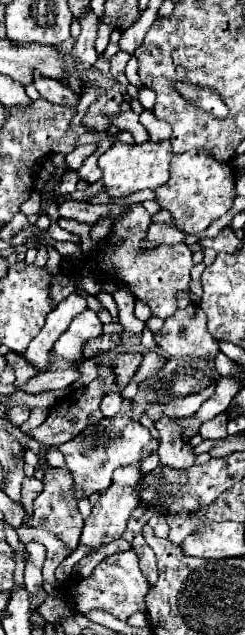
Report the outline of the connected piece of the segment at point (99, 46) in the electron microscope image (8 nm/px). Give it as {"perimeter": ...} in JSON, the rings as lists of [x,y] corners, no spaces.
{"perimeter":[[[101,24],[99,32],[97,32],[97,40],[95,40],[95,50],[101,54],[105,52],[107,44],[109,44],[109,34],[113,32],[113,24]]]}

